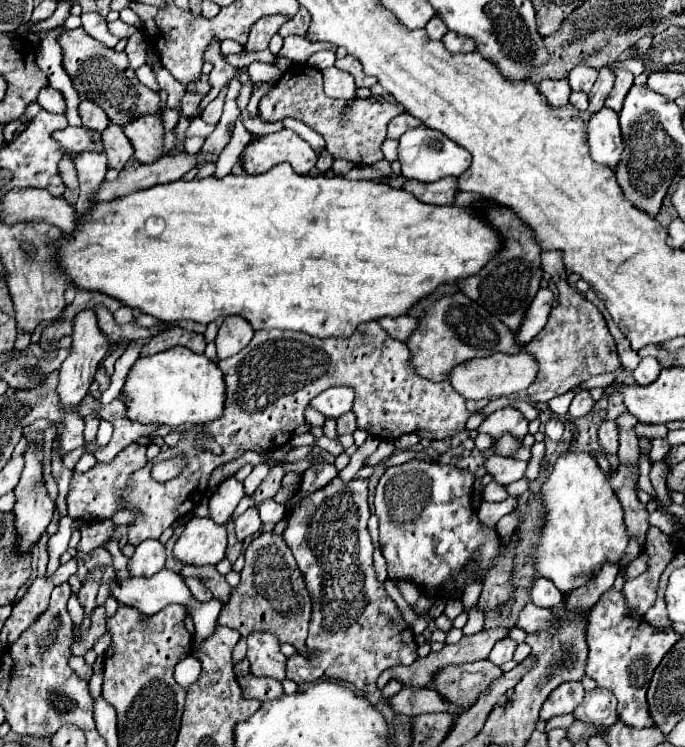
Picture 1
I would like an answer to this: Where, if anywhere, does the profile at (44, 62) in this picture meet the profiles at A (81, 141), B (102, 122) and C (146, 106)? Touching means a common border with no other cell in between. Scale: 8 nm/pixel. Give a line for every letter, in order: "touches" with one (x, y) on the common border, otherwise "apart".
A: touches (74, 126)
B: touches (78, 112)
C: touches (63, 67)

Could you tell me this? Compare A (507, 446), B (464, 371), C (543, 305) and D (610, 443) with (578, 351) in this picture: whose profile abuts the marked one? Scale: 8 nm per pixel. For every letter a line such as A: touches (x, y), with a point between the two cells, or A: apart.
A: apart
B: touches (536, 365)
C: touches (541, 329)
D: apart

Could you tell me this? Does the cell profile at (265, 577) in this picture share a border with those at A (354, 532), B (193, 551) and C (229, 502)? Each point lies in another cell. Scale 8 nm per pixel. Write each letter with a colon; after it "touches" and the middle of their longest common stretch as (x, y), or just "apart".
A: touches (304, 583)
B: apart
C: apart

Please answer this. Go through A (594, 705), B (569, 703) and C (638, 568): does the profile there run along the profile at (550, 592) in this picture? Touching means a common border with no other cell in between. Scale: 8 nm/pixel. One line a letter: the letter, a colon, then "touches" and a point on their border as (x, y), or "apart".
A: apart
B: apart
C: apart

